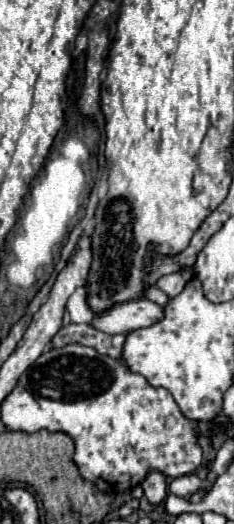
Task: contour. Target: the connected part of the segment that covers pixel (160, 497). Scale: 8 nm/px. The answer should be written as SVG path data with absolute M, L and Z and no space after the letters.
M151 472L145 482L141 484L141 488L145 490L145 498L149 500L149 504L153 506L161 506L163 500L167 498L167 480L163 474L159 472Z

